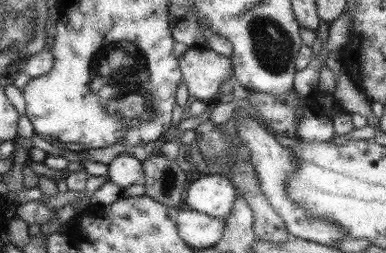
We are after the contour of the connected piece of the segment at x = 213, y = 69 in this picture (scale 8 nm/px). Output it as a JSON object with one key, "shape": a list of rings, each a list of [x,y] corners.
{"shape":[[[187,48],[178,62],[190,100],[203,101],[217,96],[221,82],[232,78],[231,57],[223,57],[209,48]]]}

